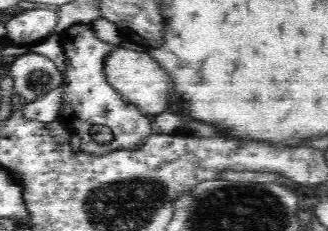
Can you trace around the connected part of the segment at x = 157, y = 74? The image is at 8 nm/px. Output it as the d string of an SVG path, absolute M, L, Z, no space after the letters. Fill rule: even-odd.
M118 46L117 49L113 49L113 53L109 53L104 66L108 83L121 94L126 102L137 106L143 114L150 117L167 112L172 81L165 68L159 65L147 51L137 52Z

